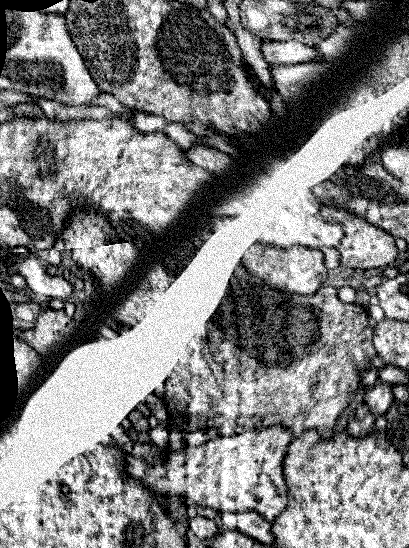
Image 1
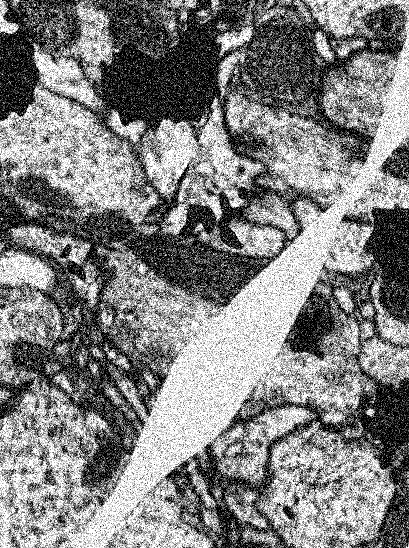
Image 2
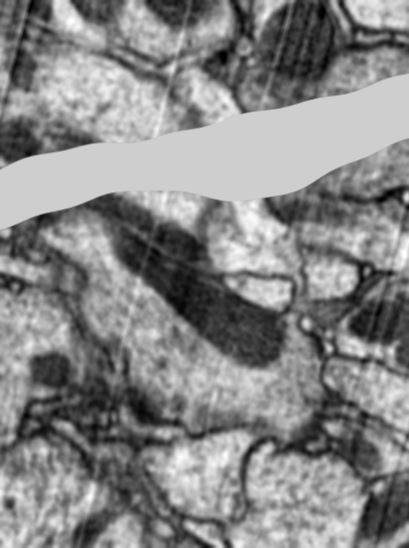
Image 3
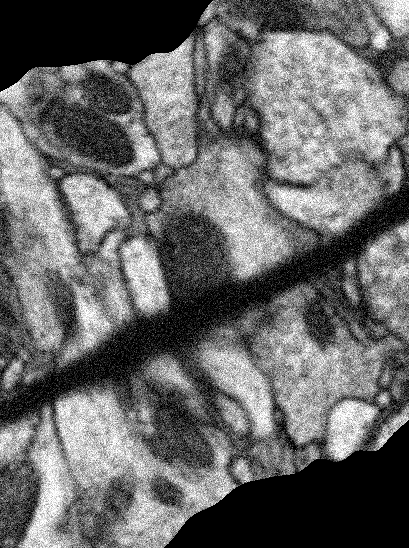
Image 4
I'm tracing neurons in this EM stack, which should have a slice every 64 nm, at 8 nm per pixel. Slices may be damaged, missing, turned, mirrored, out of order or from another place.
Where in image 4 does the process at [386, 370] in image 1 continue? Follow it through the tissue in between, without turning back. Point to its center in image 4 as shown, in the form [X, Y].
[204, 111]

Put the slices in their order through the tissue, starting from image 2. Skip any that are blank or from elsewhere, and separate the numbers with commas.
2, 4, 3, 1

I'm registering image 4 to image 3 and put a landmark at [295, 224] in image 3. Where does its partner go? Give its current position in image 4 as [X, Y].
[66, 275]

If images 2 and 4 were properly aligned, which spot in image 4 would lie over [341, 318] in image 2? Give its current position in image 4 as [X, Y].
[165, 197]

